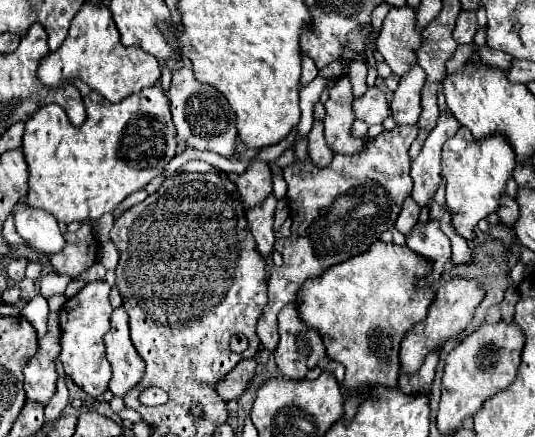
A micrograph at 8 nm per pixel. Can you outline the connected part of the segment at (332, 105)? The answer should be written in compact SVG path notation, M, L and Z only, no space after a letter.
M347 76L339 78L337 84L331 88L329 92L329 100L325 102L325 140L327 146L337 154L347 154L347 156L355 156L355 154L363 154L363 150L367 148L367 144L371 142L369 136L363 138L355 138L351 134L351 126L353 126L353 96L351 96L351 82Z

